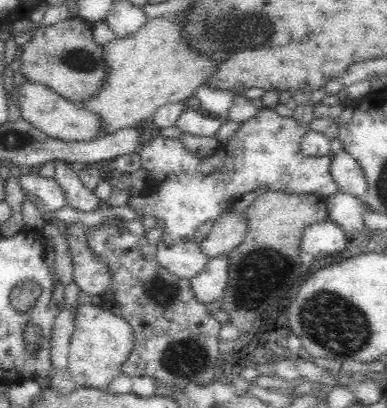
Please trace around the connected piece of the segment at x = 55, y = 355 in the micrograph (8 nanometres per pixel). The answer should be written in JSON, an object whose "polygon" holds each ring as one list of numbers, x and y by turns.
{"polygon":[[65,309,60,311,54,320,52,330,51,349,49,349,49,358,53,364,53,370,65,369,68,367,68,351,70,348,70,337,74,331,74,311]]}

